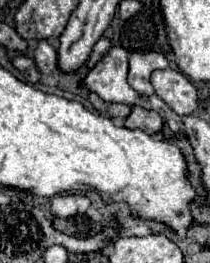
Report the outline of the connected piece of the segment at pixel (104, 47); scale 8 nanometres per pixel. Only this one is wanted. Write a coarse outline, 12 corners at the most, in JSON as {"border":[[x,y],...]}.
{"border":[[100,37],[88,59],[88,69],[110,51],[110,41]]}

